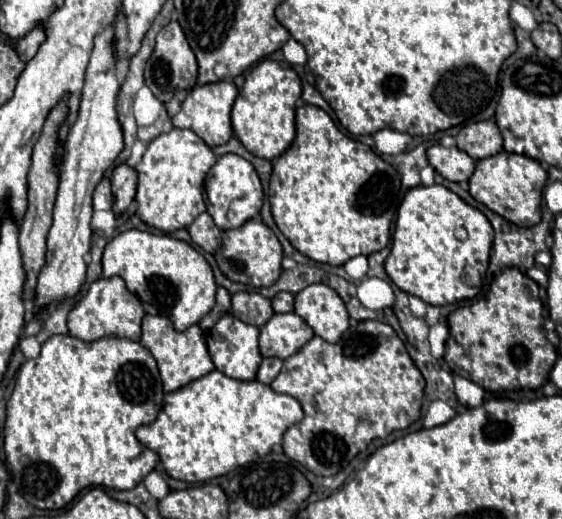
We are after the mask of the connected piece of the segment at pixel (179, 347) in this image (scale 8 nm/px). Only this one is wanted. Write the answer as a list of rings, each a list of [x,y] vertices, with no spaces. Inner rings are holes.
[[[146,315],[142,321],[140,343],[152,351],[152,355],[158,363],[166,393],[176,391],[176,389],[184,387],[186,383],[200,379],[202,375],[214,371],[214,363],[212,363],[210,353],[208,353],[204,331],[198,325],[192,325],[186,331],[176,331],[172,321],[166,315]]]

